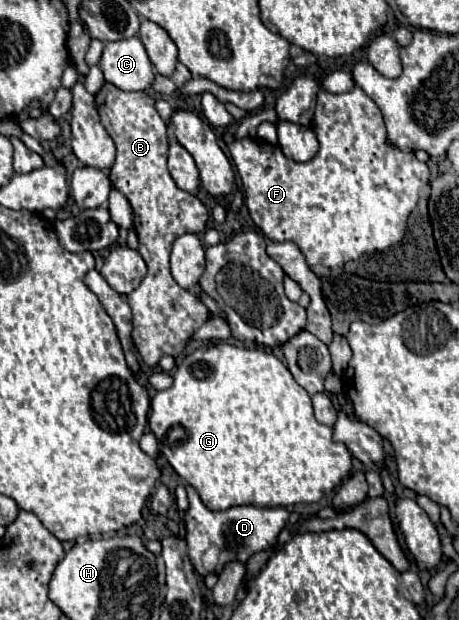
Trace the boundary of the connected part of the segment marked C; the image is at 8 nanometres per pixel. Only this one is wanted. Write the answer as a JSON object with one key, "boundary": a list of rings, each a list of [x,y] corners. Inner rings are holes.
{"boundary":[[[139,37],[105,43],[99,69],[121,91],[145,91],[153,83],[153,65]]]}

